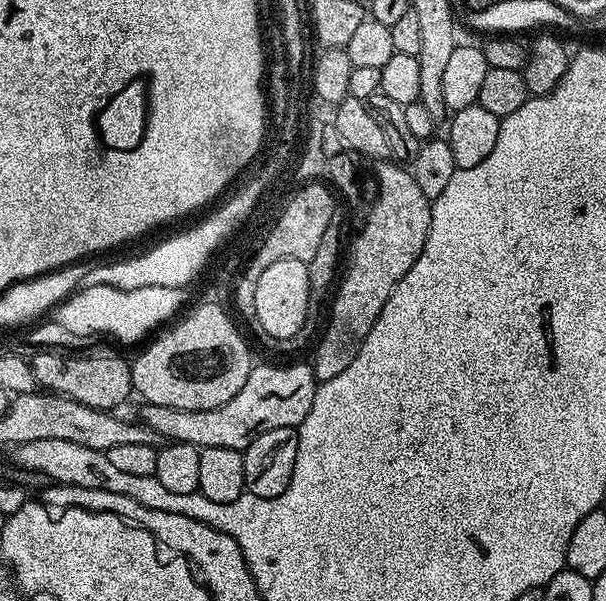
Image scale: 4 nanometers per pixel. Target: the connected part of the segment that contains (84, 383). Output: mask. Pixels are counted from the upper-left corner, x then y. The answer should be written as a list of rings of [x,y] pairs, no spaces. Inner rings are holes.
[[[38,350],[30,360],[30,365],[34,371],[34,381],[41,389],[84,402],[84,406],[118,410],[134,392],[131,361],[114,352],[98,352],[95,356],[65,356],[62,352]]]

